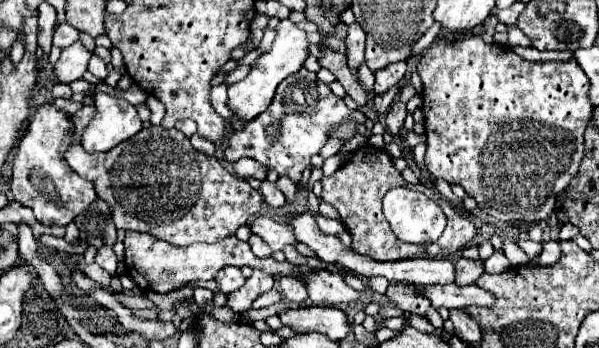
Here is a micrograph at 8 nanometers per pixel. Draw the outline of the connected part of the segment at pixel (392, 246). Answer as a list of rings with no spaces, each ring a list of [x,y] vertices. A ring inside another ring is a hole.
[[[363,145],[351,155],[351,161],[335,171],[335,175],[321,179],[323,181],[323,201],[333,205],[347,231],[353,237],[353,251],[367,255],[375,261],[399,261],[409,257],[409,243],[399,241],[381,211],[381,199],[393,187],[405,187],[405,179],[393,167],[391,157],[383,149]]]

